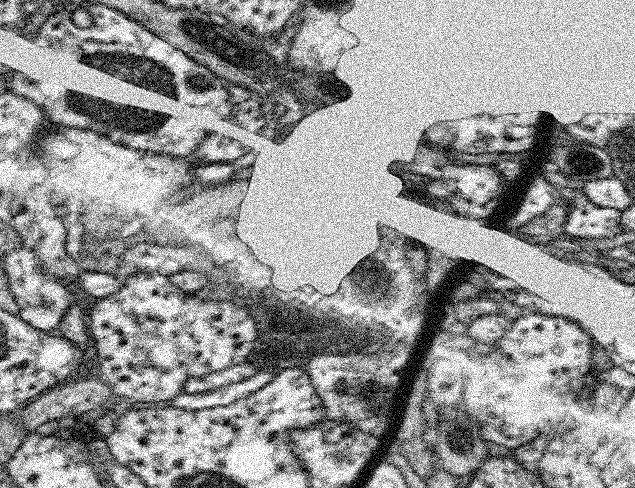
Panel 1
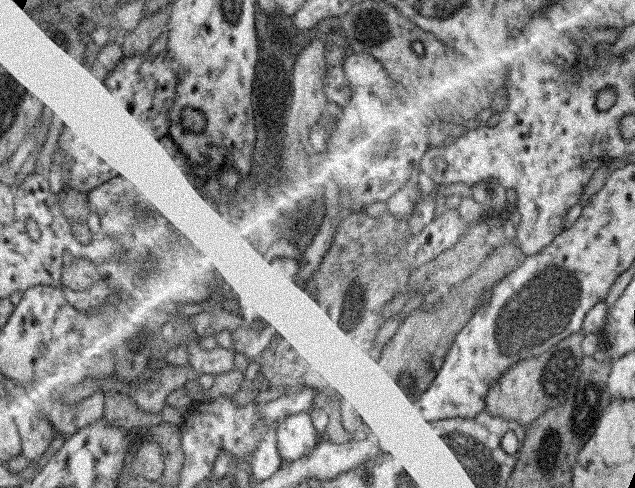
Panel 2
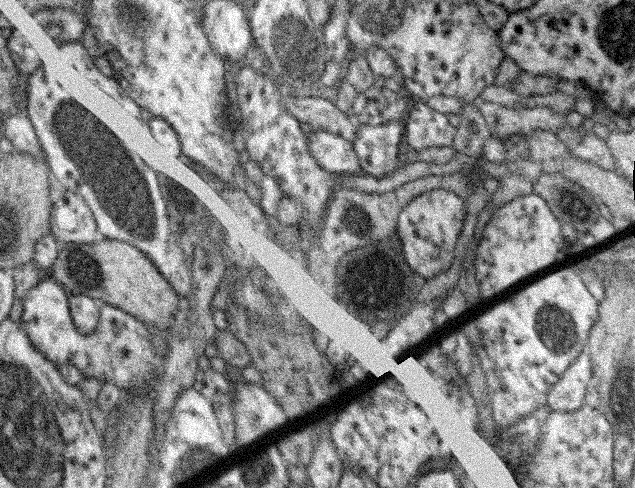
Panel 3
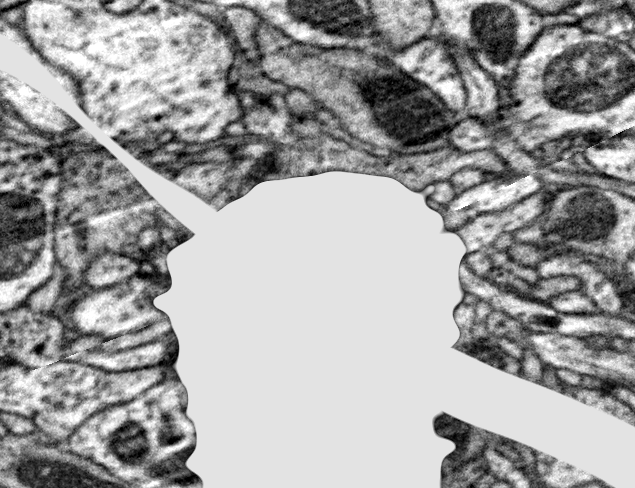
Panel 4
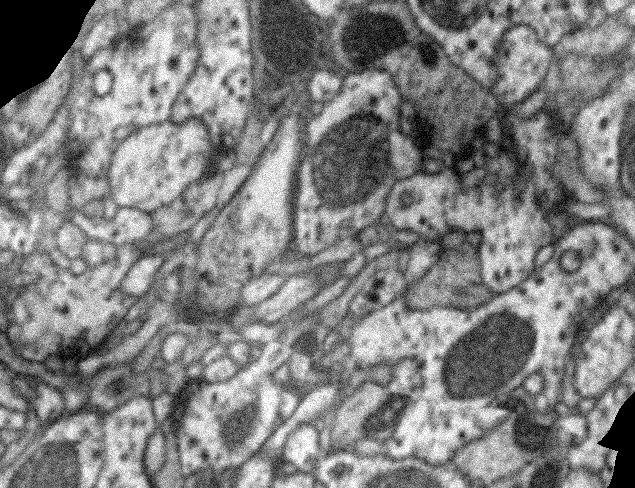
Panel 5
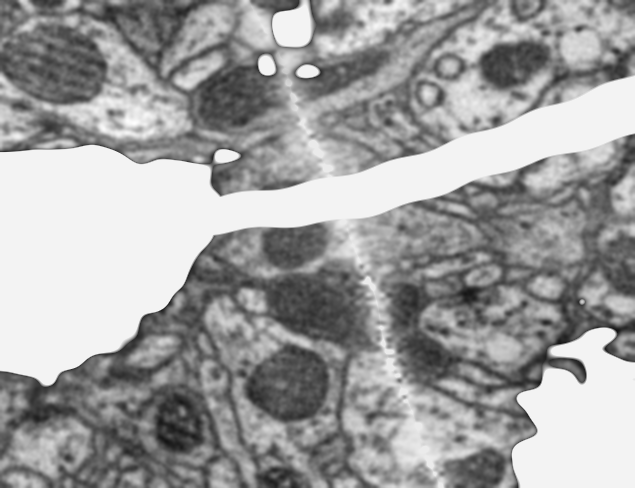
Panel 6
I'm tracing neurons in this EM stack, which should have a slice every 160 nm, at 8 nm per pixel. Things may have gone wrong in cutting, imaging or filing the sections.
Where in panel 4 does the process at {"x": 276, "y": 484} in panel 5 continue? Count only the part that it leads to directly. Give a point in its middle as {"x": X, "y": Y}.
{"x": 493, "y": 28}

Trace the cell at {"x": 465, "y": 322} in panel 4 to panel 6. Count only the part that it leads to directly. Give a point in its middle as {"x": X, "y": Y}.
{"x": 214, "y": 381}

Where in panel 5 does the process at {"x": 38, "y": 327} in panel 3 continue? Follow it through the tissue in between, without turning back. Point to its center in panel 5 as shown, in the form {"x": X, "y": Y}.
{"x": 607, "y": 350}

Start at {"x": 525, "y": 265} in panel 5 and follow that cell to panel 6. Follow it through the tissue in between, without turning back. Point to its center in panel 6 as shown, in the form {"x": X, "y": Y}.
{"x": 505, "y": 65}

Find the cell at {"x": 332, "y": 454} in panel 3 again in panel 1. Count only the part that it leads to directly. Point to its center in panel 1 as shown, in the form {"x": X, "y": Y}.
{"x": 150, "y": 258}

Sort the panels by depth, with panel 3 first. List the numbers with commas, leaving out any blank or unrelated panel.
3, 1, 6, 4, 2, 5

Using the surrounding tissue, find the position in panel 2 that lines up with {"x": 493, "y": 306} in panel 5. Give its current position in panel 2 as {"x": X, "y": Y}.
{"x": 535, "y": 267}

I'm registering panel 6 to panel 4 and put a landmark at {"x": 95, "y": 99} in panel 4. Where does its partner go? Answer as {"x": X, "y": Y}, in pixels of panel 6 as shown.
{"x": 537, "y": 100}

